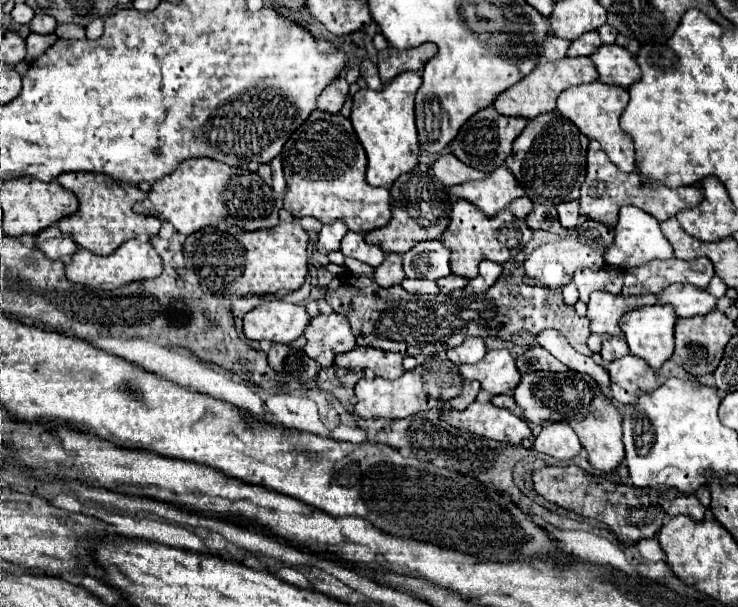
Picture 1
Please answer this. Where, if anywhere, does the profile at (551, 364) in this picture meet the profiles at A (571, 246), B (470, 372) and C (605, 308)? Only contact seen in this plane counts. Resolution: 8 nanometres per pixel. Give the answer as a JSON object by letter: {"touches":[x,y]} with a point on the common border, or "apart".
{"A":"apart","B":{"touches":[517,367]},"C":"apart"}

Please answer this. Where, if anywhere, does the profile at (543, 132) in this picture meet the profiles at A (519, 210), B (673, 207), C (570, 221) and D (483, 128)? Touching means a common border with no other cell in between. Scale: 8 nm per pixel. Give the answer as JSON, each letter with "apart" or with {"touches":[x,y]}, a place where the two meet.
{"A":{"touches":[529,198]},"B":{"touches":[585,172]},"C":{"touches":[568,201]},"D":{"touches":[513,142]}}

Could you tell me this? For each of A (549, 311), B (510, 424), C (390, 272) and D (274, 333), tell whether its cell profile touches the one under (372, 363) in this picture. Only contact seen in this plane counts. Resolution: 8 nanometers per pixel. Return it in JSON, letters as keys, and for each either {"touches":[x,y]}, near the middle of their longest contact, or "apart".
{"A":{"touches":[382,349]},"B":"apart","C":"apart","D":"apart"}

